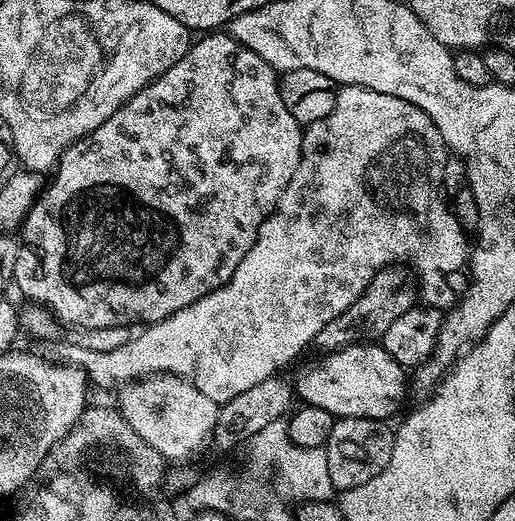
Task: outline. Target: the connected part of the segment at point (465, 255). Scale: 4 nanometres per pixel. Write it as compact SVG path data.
M346 84L344 86L338 87L337 97L335 98L335 110L331 110L331 114L327 114L327 118L319 118L319 122L311 122L301 133L301 161L299 166L295 166L295 174L291 174L291 182L287 182L287 190L283 190L283 194L279 198L277 203L276 210L267 217L263 222L263 226L259 226L259 234L257 235L257 240L251 246L251 250L247 250L247 254L243 258L243 262L239 262L239 266L235 266L235 274L231 274L231 278L222 288L217 288L211 294L207 294L203 298L199 298L199 302L191 302L191 306L183 306L183 310L175 310L175 314L171 314L167 318L163 318L159 322L155 322L151 325L146 325L143 329L140 329L138 335L137 333L130 339L129 344L125 346L119 346L116 350L107 351L95 351L87 350L86 347L81 347L76 344L74 341L69 340L69 342L63 342L64 340L56 341L50 345L51 352L50 355L56 361L65 361L66 363L78 366L80 369L85 371L88 376L89 382L97 389L99 388L111 388L114 389L120 384L130 383L138 379L144 379L146 376L159 374L159 373L169 373L171 375L182 376L187 380L190 380L193 385L195 385L199 390L203 390L203 394L207 394L207 398L211 398L218 406L225 404L229 399L238 397L239 394L243 393L245 390L249 390L251 386L256 386L259 382L264 380L271 379L272 376L278 375L282 370L280 368L285 368L301 351L304 350L308 344L312 345L316 341L319 330L323 330L323 326L327 326L327 322L331 322L331 318L339 318L339 314L343 314L343 310L347 310L347 306L351 306L351 302L355 302L355 298L359 298L365 293L366 286L369 285L371 280L375 278L375 274L380 272L382 268L386 266L396 265L398 262L401 262L401 259L404 256L417 256L421 252L421 257L417 260L417 276L415 272L415 280L419 285L419 296L422 301L430 308L439 308L442 310L448 310L457 303L459 296L458 293L453 293L453 288L449 285L449 280L445 276L453 276L457 271L464 269L468 265L471 259L471 244L470 241L465 241L465 236L467 236L466 229L462 228L461 223L457 221L457 215L454 214L452 207L448 203L445 204L441 201L441 196L437 193L437 188L439 189L438 181L442 179L444 174L444 162L447 157L447 149L443 138L439 134L439 130L435 126L435 122L431 122L429 115L423 110L419 110L419 106L411 106L411 102L403 102L403 98L395 98L391 94L379 94L375 90L370 88L364 88L363 86L355 86L354 84Z

